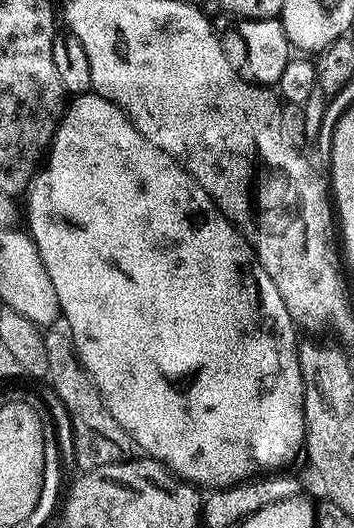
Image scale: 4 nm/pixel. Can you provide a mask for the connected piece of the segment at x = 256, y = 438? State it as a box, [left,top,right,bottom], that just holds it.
[26,91,305,490]

